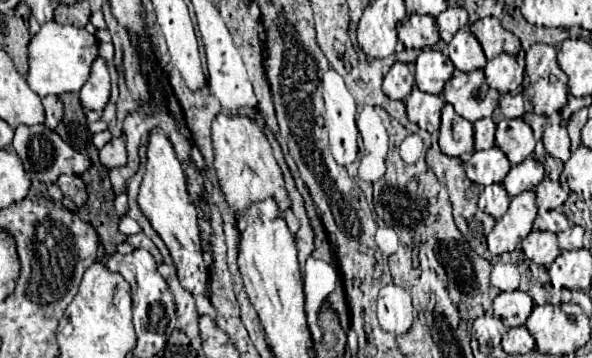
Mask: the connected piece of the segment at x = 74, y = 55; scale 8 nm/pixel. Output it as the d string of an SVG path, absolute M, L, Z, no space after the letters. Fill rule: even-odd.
M54 20L40 26L40 30L28 42L28 86L40 96L48 94L64 94L64 92L78 92L82 84L88 80L90 66L98 56L98 40L84 28L66 24L60 26Z

